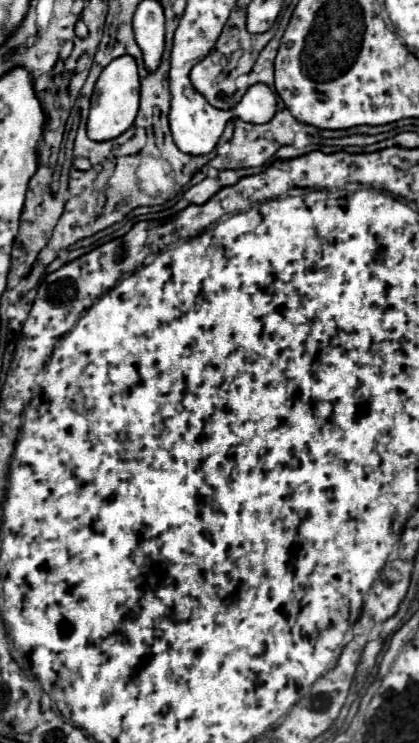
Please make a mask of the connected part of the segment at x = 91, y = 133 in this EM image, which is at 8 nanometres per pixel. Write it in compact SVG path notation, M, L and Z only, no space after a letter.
M121 56L115 58L109 66L103 68L93 96L91 96L91 110L89 110L89 120L87 120L87 136L95 142L105 142L113 140L119 134L123 134L135 120L139 110L139 74L137 74L137 64L131 56Z

